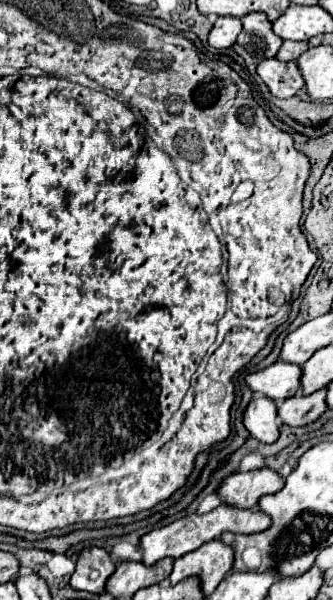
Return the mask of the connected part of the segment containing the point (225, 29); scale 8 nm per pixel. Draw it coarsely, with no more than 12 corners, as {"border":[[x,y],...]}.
{"border":[[220,16],[208,44],[230,48],[242,30],[240,18]]}

